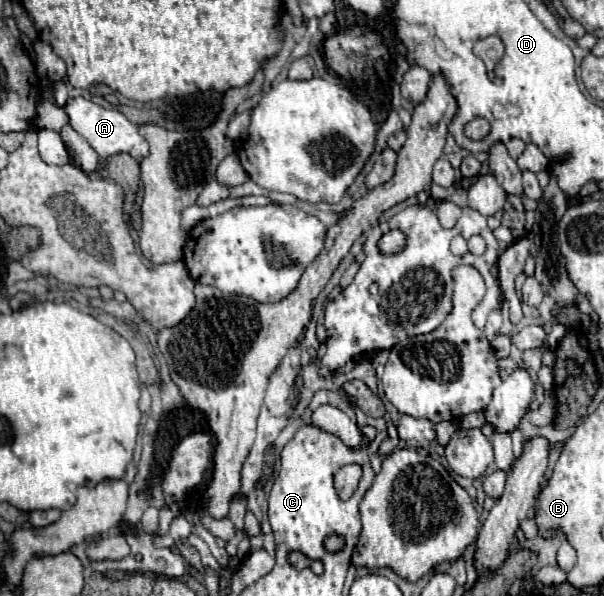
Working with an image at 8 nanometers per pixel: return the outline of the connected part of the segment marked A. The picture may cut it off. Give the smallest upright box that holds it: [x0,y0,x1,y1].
[64,96,148,172]

